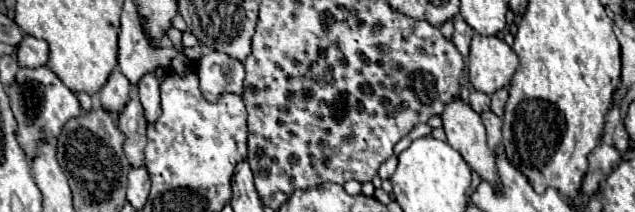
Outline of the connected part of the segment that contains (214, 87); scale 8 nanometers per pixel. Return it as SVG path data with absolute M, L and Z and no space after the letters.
M206 50L198 62L196 74L200 80L200 92L208 102L218 102L226 92L242 94L244 66L222 52Z

